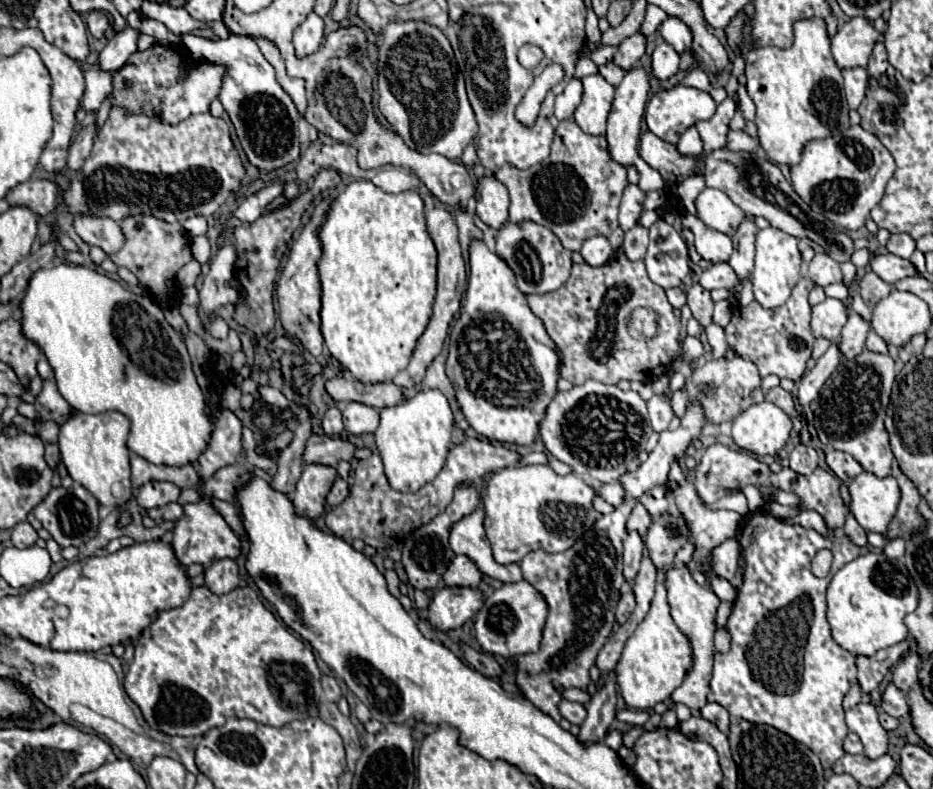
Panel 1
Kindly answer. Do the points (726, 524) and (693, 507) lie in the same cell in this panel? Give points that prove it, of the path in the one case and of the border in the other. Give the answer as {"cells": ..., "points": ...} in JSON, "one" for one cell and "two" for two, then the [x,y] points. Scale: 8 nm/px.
{"cells":"one","points":[[707,519]]}

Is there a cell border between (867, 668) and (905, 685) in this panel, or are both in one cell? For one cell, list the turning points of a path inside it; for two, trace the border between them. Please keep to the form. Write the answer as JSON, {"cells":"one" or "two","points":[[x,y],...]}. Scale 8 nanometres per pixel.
{"cells":"two","points":[[889,675],[902,657],[905,657],[908,653],[917,652]]}

